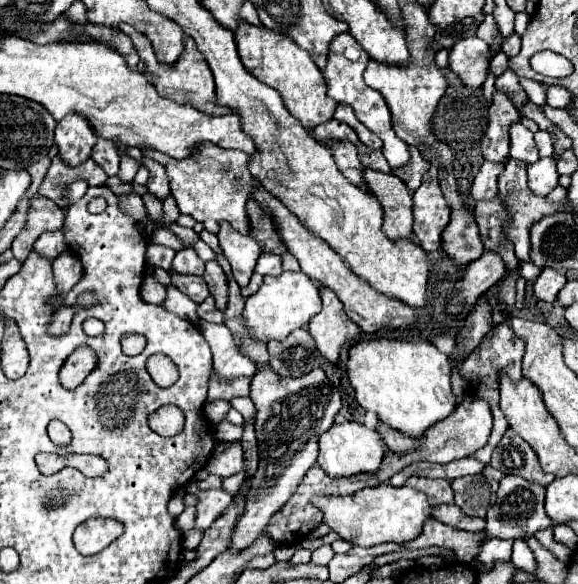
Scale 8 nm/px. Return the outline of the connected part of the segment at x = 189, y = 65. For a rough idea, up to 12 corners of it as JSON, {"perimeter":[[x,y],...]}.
{"perimeter":[[146,35],[132,39],[162,97],[210,115],[236,113],[216,103],[214,77],[192,37],[176,65],[160,65]]}

